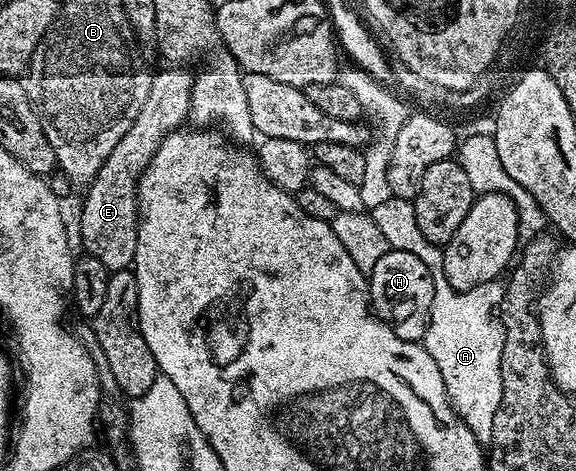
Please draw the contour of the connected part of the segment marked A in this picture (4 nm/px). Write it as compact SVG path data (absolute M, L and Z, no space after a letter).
M392 197L386 202L382 202L377 208L369 211L371 219L377 221L377 229L381 229L381 234L385 237L388 248L392 251L404 251L413 253L425 261L429 273L433 277L433 305L431 306L431 316L425 337L421 340L421 345L429 353L431 362L437 365L439 379L445 381L447 396L451 402L450 410L473 429L477 441L484 445L490 444L493 437L493 417L497 413L497 405L501 405L501 345L505 345L505 329L501 325L499 310L503 300L502 282L482 283L468 291L455 291L453 285L445 277L443 268L443 252L440 244L425 241L425 236L421 229L417 229L417 213L415 205L409 199L397 199Z

